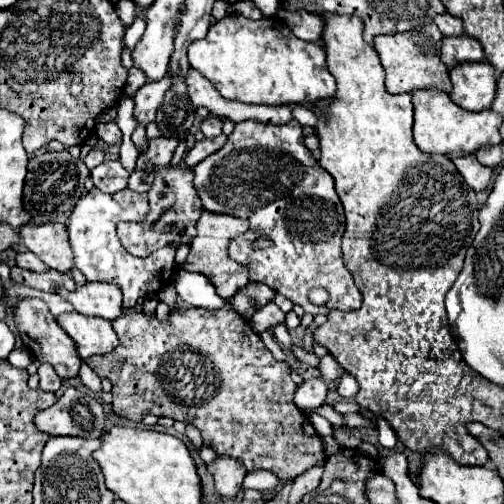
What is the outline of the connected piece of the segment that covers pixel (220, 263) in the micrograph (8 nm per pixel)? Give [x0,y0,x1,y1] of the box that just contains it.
[182,209,250,299]

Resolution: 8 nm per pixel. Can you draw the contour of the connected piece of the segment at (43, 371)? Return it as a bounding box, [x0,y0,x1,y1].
[38,363,62,391]

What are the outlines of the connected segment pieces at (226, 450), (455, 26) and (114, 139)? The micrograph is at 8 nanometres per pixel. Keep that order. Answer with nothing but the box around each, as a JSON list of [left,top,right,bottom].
[[86,305,326,483],[434,13,464,37],[96,123,122,145]]

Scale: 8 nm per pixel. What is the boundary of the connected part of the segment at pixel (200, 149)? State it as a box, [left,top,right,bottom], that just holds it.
[184,135,228,167]

